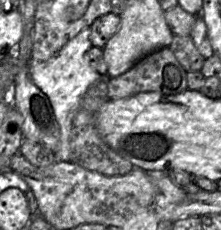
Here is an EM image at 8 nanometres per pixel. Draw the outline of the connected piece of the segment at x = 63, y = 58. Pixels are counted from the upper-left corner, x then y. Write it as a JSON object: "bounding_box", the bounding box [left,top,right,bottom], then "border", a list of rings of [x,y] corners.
{"bounding_box":[28,27,101,161],"border":[[[86,27],[75,35],[55,56],[47,61],[30,61],[28,72],[33,83],[49,98],[55,118],[60,128],[60,141],[56,151],[56,161],[71,161],[71,131],[80,102],[90,87],[101,75],[86,61],[86,53],[92,47],[91,28]]]}

